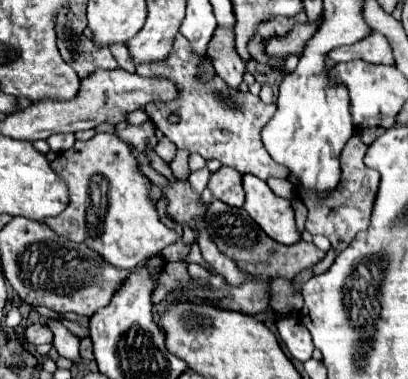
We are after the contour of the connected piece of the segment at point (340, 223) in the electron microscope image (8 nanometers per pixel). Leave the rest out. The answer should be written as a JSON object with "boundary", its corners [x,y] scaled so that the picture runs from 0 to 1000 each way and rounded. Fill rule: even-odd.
{"boundary":[[[868,356],[838,393],[833,409],[833,441],[838,441],[838,472],[828,483],[828,493],[819,499],[819,509],[804,509],[804,520],[789,520],[775,504],[745,499],[735,504],[740,530],[755,546],[755,583],[750,583],[750,604],[765,620],[794,620],[809,631],[814,657],[819,662],[843,662],[863,631],[873,625],[873,615],[897,609],[902,588],[907,588],[907,567],[912,567],[912,541],[922,525],[922,504],[926,504],[926,483],[931,483],[931,462],[926,451],[907,446],[892,435],[892,409],[897,409],[897,383],[882,372],[877,356]]]}

